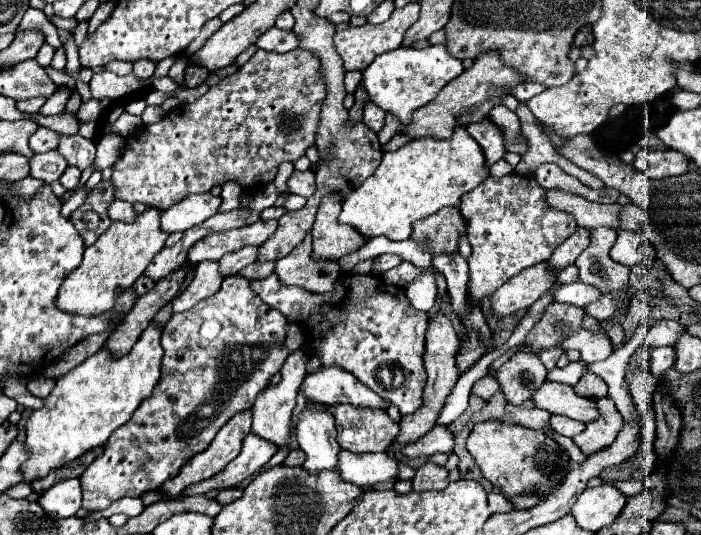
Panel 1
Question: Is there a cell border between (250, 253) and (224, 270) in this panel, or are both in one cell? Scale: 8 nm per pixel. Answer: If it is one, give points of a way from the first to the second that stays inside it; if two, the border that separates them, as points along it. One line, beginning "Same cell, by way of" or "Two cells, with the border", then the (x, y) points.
Same cell, by way of (235, 258)

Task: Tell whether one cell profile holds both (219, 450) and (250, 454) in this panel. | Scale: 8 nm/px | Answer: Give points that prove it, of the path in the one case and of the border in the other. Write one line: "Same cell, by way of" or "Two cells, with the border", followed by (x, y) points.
Two cells, with the border (184, 495), (187, 488), (204, 482), (215, 476), (215, 474), (222, 472), (223, 468), (239, 455), (243, 440), (251, 433)

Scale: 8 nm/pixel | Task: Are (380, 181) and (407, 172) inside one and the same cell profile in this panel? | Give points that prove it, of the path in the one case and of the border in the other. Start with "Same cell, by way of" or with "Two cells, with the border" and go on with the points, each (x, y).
Same cell, by way of (386, 186)

